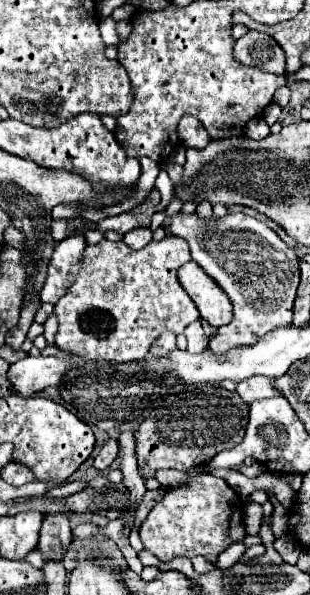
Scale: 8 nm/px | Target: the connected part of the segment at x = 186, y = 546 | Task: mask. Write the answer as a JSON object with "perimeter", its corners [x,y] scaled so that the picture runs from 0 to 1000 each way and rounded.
{"perimeter":[[[645,795],[626,808],[542,822],[529,835],[490,852],[490,862],[452,882],[452,906],[465,923],[497,929],[516,943],[561,936],[665,936],[697,950],[703,933],[748,913],[787,906],[787,842],[723,808],[677,795]]]}

